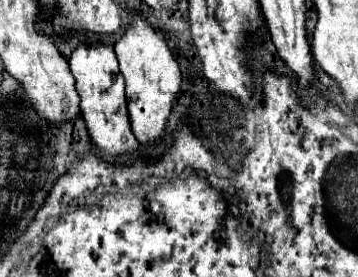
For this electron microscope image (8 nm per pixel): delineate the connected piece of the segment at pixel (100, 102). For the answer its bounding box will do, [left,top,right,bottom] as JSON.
[70,45,140,155]

